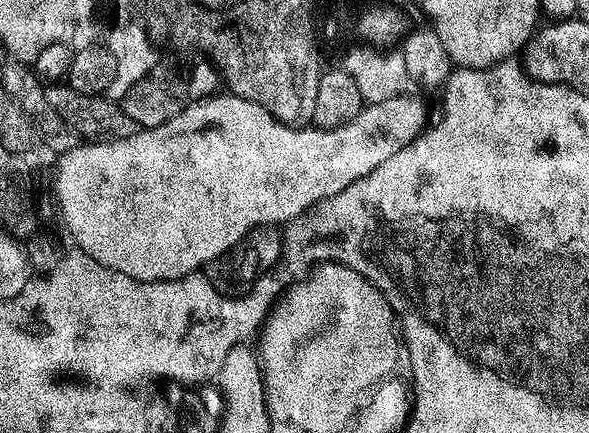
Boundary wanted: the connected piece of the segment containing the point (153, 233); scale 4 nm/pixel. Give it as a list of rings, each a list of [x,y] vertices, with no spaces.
[[[217,92],[207,98],[199,98],[196,103],[190,104],[178,116],[167,120],[160,127],[140,129],[134,136],[126,136],[126,140],[114,140],[113,142],[85,141],[78,144],[72,150],[63,151],[56,162],[56,184],[54,183],[54,198],[60,201],[60,210],[64,213],[64,222],[68,225],[71,237],[78,244],[87,246],[90,256],[110,268],[120,270],[126,276],[143,282],[167,282],[173,278],[185,278],[193,272],[200,272],[208,263],[220,258],[234,244],[238,244],[243,238],[247,238],[249,227],[240,226],[240,222],[252,222],[248,224],[278,224],[282,220],[297,219],[303,215],[309,207],[337,194],[354,180],[369,174],[382,160],[390,160],[394,152],[398,152],[412,142],[430,122],[428,110],[420,98],[415,98],[411,92],[397,95],[396,98],[384,100],[382,103],[368,105],[368,113],[352,122],[351,126],[344,127],[333,134],[313,133],[309,128],[297,128],[282,124],[266,108],[246,100],[242,96],[231,92]]]

